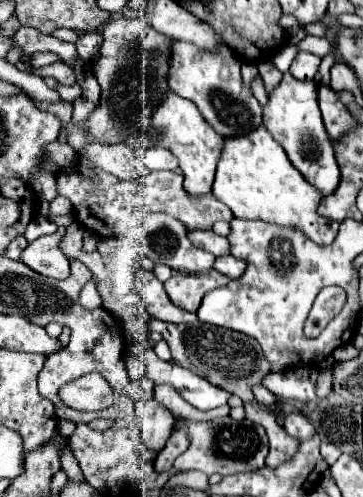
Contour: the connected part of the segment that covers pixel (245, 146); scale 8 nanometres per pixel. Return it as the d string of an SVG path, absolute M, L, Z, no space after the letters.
M259 125L247 135L225 139L213 181L213 195L223 201L239 219L261 219L277 225L301 229L317 245L329 245L339 229L339 223L317 215L319 193L291 165L283 147L271 139L271 133Z

